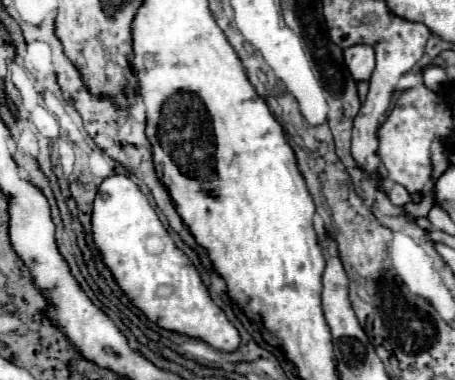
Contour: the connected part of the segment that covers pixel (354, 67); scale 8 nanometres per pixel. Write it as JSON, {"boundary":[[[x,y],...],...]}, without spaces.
{"boundary":[[[355,45],[343,51],[347,69],[355,81],[369,81],[371,71],[375,69],[375,53],[367,45]]]}

